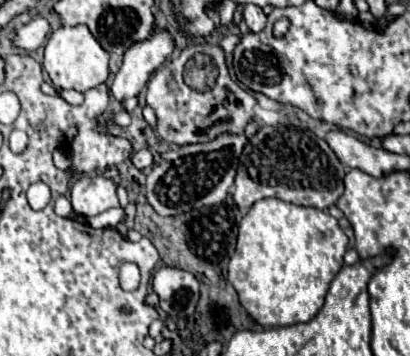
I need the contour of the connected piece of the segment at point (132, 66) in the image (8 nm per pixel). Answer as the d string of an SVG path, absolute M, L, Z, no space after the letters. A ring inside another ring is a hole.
M156 31L146 43L134 43L130 51L124 55L124 63L112 81L112 95L116 101L126 101L136 97L142 87L148 83L150 75L164 63L164 59L172 53L174 43L170 33Z

